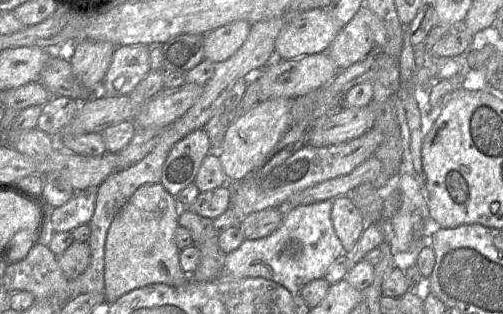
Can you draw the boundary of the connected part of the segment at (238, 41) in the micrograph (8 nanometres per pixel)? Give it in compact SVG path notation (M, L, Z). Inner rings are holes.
M235 21L203 35L204 58L220 63L234 55L245 43L252 24Z

